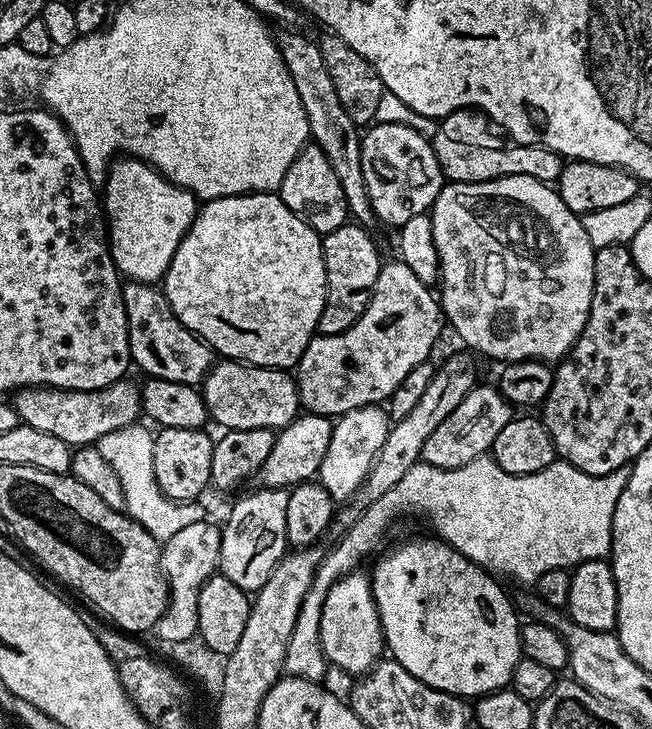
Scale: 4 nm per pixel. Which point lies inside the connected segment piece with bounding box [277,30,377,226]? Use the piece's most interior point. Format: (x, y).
(337, 135)

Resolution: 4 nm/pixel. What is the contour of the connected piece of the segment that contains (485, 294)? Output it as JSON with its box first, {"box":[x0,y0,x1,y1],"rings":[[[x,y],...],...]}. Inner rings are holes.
{"box":[430,174,596,364],"rings":[[[526,174],[473,184],[448,182],[432,204],[430,215],[440,263],[438,299],[442,316],[469,344],[467,347],[504,364],[565,359],[590,314],[596,249],[587,237],[581,217],[562,202],[559,191],[551,183]]]}

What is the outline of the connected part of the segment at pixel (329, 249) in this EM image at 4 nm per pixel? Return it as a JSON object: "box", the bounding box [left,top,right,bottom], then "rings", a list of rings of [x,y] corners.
{"box":[316,222,382,336],"rings":[[[345,222],[338,230],[323,233],[328,297],[324,303],[322,318],[316,327],[319,335],[333,336],[350,330],[350,326],[354,326],[354,322],[358,322],[358,318],[366,310],[369,293],[375,289],[382,263],[380,252],[368,232],[371,231],[359,223]]]}

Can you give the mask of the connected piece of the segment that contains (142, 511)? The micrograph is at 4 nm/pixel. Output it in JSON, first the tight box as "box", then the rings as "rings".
{"box":[94,422,206,542],"rings":[[[137,422],[122,430],[112,430],[97,440],[94,447],[102,454],[102,458],[106,458],[106,462],[110,462],[110,470],[114,470],[114,474],[118,474],[118,482],[122,482],[127,515],[137,520],[157,542],[163,542],[174,538],[174,534],[179,534],[186,526],[205,520],[206,512],[200,502],[175,501],[162,494],[154,478],[156,437],[151,427],[143,428],[142,425]]]}

